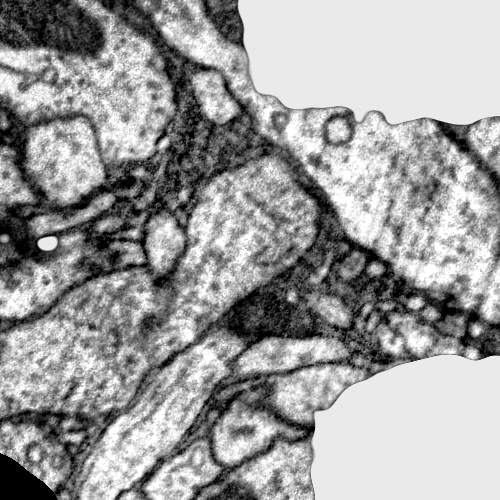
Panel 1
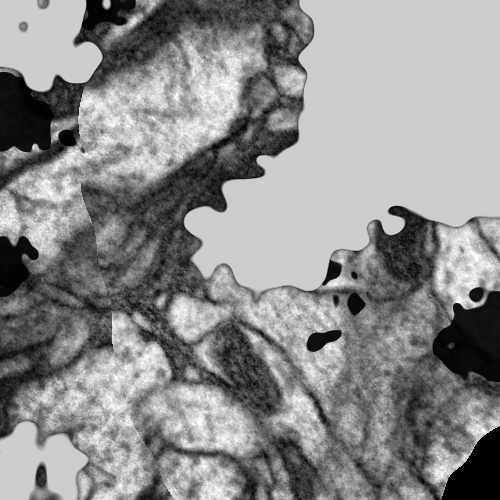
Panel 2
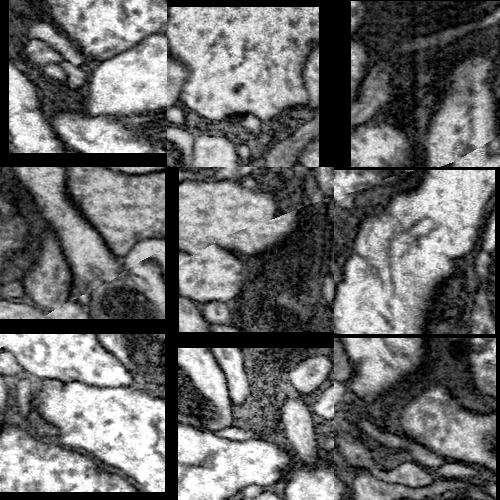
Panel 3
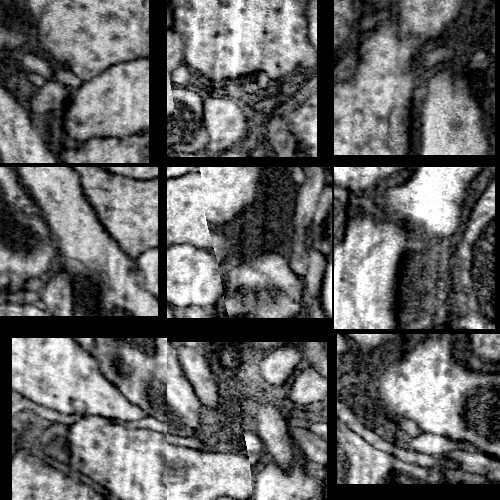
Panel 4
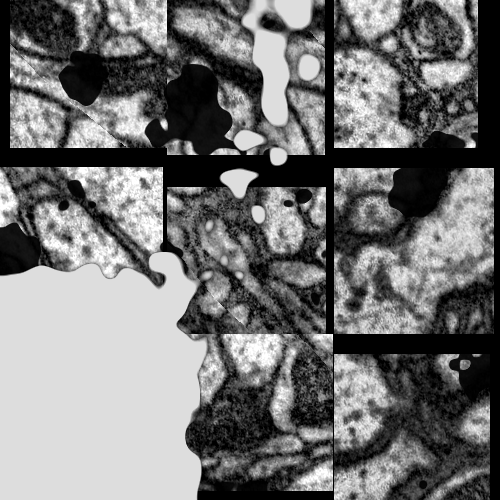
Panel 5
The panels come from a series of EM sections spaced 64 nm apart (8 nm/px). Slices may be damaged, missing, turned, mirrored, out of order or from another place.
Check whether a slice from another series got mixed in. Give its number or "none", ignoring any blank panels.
none

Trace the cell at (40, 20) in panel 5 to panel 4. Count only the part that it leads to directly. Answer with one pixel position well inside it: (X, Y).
(1, 236)

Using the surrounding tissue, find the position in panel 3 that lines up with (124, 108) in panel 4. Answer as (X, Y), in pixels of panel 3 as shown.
(135, 91)

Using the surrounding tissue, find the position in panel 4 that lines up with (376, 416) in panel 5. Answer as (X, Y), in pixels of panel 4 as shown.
(388, 177)

